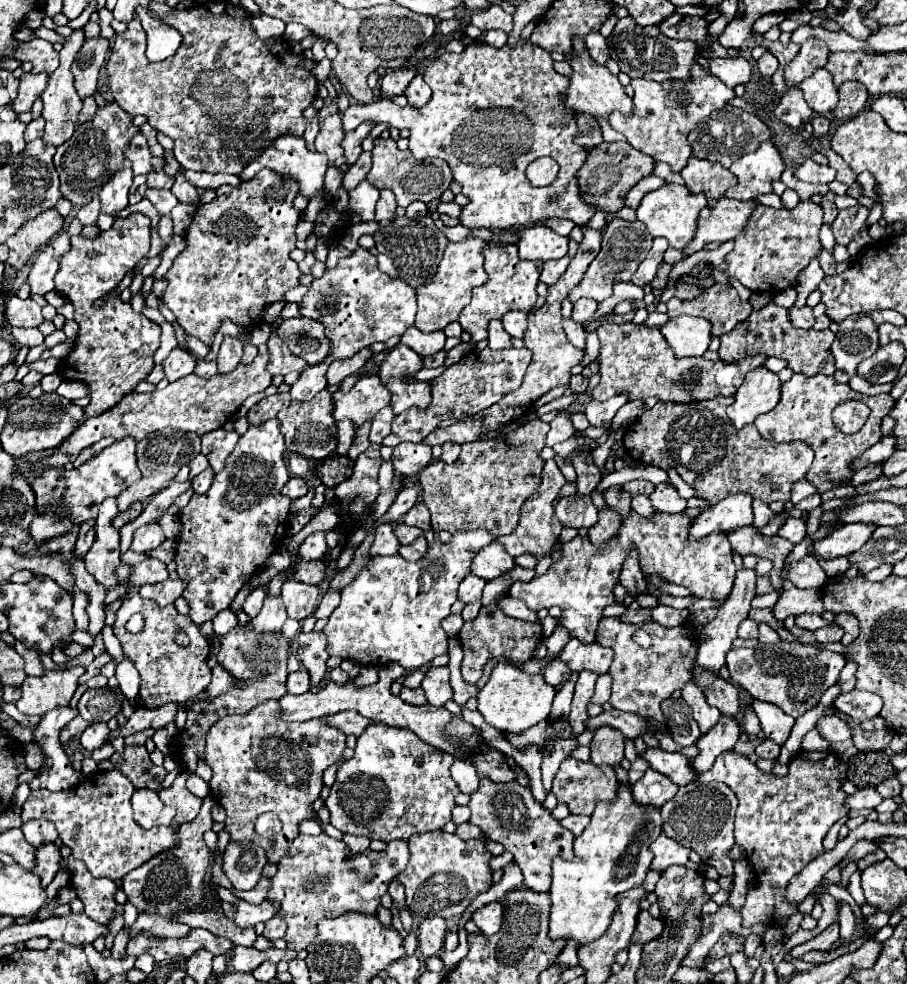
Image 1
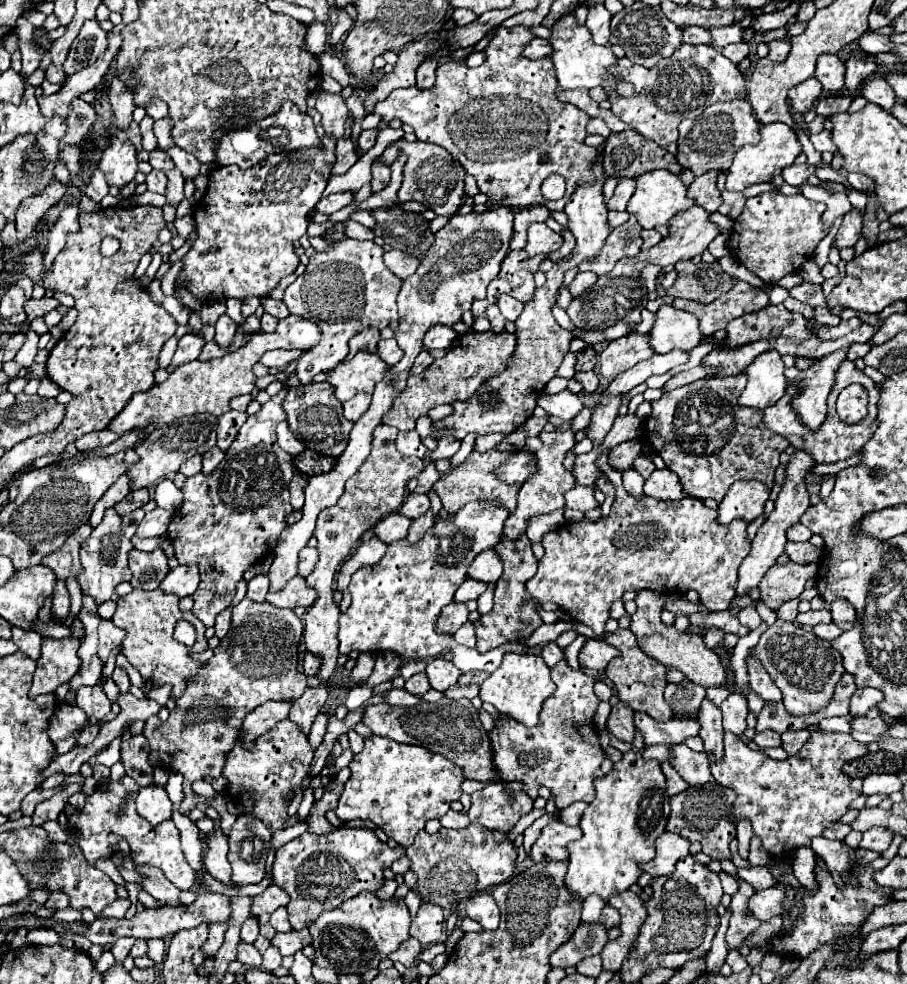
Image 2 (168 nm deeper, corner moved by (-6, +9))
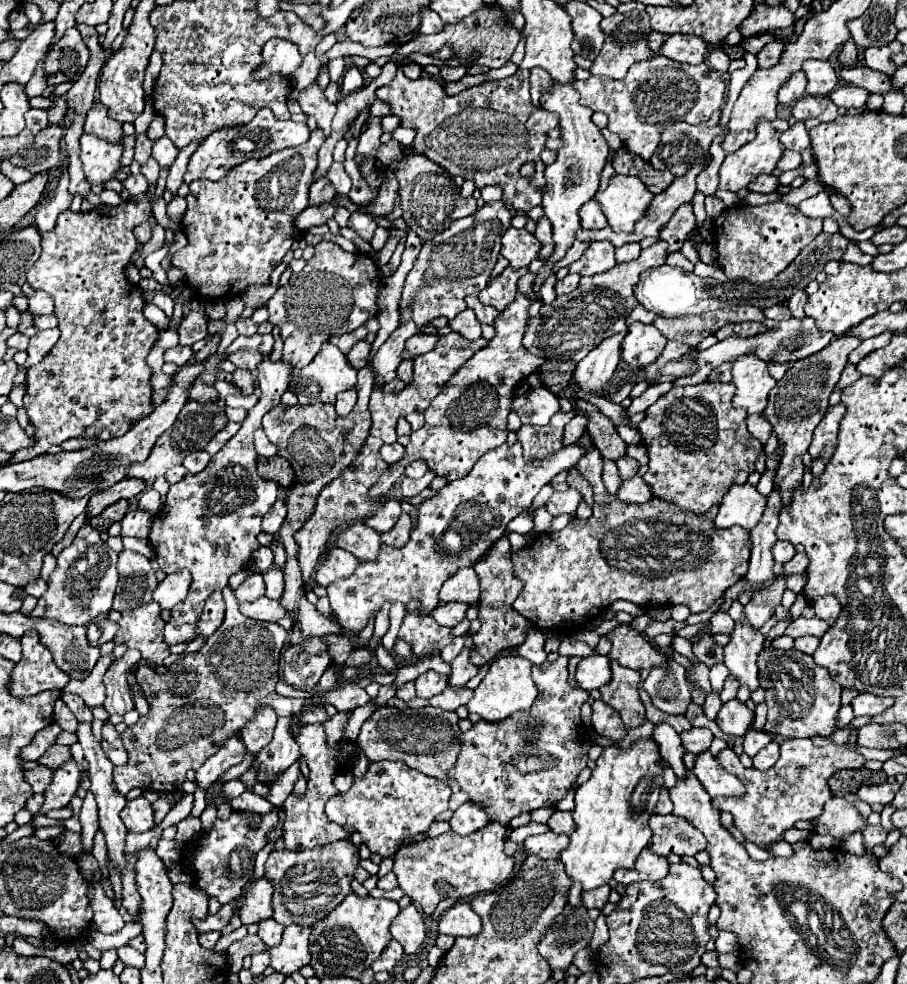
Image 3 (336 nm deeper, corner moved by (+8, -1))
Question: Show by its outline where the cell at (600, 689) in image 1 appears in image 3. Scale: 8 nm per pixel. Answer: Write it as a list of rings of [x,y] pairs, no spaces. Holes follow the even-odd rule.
[[[559,656],[555,662],[543,662],[539,666],[533,666],[533,682],[539,694],[529,712],[517,712],[509,716],[509,720],[501,720],[497,724],[479,720],[469,732],[461,734],[461,750],[455,766],[449,770],[449,778],[453,778],[461,786],[461,790],[469,794],[471,802],[481,804],[487,810],[489,822],[499,822],[507,826],[509,820],[517,814],[533,812],[541,806],[553,808],[569,792],[579,772],[587,766],[591,738],[585,726],[581,724],[579,710],[587,702],[589,692],[569,684],[567,660],[567,656]]]

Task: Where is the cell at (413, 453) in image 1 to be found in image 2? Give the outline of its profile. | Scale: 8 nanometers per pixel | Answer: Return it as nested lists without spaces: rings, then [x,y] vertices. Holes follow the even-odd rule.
[[[415,430],[413,432],[399,432],[395,442],[397,442],[397,450],[403,456],[417,456],[417,458],[427,456],[427,448],[425,448],[425,444],[421,442],[421,438]]]

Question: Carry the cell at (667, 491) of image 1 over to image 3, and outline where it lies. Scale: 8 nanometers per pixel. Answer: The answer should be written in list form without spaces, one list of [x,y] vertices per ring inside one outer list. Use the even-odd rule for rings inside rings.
[[[639,474],[629,480],[621,480],[621,488],[617,492],[617,498],[621,498],[621,502],[627,504],[643,504],[651,496],[653,496],[651,488],[645,484],[645,480]]]

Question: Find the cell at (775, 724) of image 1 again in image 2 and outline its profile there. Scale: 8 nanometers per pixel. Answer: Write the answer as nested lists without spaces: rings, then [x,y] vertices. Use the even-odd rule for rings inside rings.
[[[755,658],[747,660],[747,670],[749,670],[749,684],[751,690],[769,706],[775,706],[781,702],[781,692],[779,688],[773,684],[773,680],[769,678],[769,674],[763,670],[763,666],[759,662],[755,662]]]

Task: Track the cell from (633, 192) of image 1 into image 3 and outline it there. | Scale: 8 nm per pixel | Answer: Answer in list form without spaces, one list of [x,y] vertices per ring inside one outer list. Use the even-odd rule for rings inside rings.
[[[591,200],[589,204],[583,204],[579,216],[581,216],[581,228],[585,230],[599,230],[607,226],[607,220],[605,216],[601,216],[601,208],[595,200]]]

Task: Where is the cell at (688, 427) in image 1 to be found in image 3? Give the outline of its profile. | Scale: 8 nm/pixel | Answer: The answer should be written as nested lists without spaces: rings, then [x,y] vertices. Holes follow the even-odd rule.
[[[697,384],[685,388],[673,388],[669,394],[661,396],[653,406],[647,408],[647,418],[637,426],[643,444],[649,452],[649,470],[643,480],[649,484],[653,496],[659,496],[683,510],[705,514],[711,506],[719,504],[731,484],[745,484],[747,476],[755,470],[757,454],[763,444],[753,438],[745,426],[747,412],[743,408],[733,408],[731,398],[735,396],[735,384]]]

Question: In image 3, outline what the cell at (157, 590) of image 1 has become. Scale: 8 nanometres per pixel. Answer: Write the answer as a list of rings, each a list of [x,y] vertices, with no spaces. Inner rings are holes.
[[[183,568],[177,570],[173,574],[167,574],[165,580],[159,582],[157,590],[153,592],[153,600],[161,606],[161,608],[173,608],[177,606],[181,600],[185,600],[187,592],[191,586],[191,574]]]

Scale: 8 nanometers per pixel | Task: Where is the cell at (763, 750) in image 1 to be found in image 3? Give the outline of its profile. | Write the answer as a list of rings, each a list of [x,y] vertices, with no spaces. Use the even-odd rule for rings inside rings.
[[[749,730],[749,732],[745,734],[745,744],[743,744],[743,746],[745,746],[745,754],[749,754],[751,758],[755,758],[755,754],[757,754],[761,748],[765,748],[769,742],[771,742],[771,738],[769,738],[767,734]]]

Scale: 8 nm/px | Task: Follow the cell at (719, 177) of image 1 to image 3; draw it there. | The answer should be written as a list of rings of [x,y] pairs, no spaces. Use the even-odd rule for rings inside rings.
[[[683,204],[681,208],[677,208],[671,220],[659,230],[659,238],[669,244],[669,252],[675,252],[681,250],[685,238],[693,228],[695,228],[695,216],[691,204]]]

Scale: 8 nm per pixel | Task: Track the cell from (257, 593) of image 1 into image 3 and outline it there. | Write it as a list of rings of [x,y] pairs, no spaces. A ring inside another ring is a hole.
[[[255,572],[251,574],[243,584],[239,584],[239,588],[235,590],[235,598],[239,602],[251,602],[257,600],[265,594],[265,584],[263,584],[263,574]]]

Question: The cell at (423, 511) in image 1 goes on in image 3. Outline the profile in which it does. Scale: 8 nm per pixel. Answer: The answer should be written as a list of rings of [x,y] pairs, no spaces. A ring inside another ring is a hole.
[[[389,498],[389,500],[385,500],[385,504],[375,514],[371,514],[369,518],[365,518],[363,524],[367,524],[369,528],[373,528],[377,532],[387,532],[389,528],[395,526],[399,514],[401,514],[399,502],[393,500],[393,498]]]

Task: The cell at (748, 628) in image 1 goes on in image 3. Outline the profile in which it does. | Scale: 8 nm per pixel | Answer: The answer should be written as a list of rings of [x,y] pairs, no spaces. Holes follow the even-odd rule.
[[[715,612],[715,614],[711,616],[711,620],[709,620],[709,630],[711,630],[711,634],[719,634],[719,632],[729,634],[729,632],[733,630],[733,626],[735,626],[735,620],[733,620],[727,612]]]

